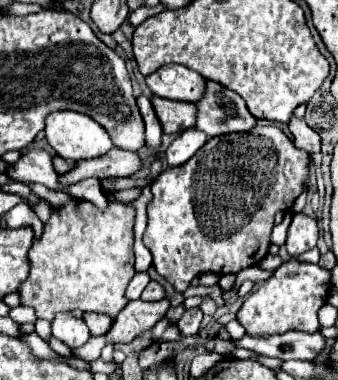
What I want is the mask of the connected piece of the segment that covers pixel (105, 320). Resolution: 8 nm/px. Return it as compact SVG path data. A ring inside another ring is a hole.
M88 312L88 314L84 314L84 322L86 322L86 326L90 328L90 334L92 334L92 336L104 336L104 334L110 330L114 318L112 318L112 316L106 316L106 314Z

